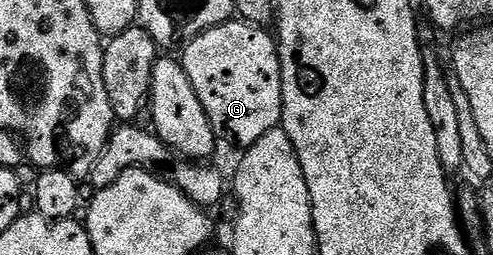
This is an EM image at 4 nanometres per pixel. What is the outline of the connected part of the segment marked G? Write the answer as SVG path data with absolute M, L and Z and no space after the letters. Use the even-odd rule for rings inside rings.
M242 18L226 20L224 24L213 26L199 36L188 40L182 49L181 63L189 82L193 82L193 90L197 90L197 98L201 98L201 106L220 141L232 140L240 144L240 149L250 148L257 138L269 134L269 130L280 127L283 123L283 83L281 82L281 62L279 46L274 35L266 32L266 27L249 24Z

